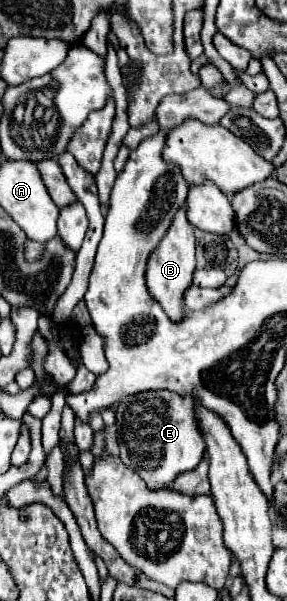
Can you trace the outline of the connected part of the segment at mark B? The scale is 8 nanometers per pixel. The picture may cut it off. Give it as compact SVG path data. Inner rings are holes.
M181 206L173 216L173 222L171 222L167 234L157 244L157 248L151 252L151 256L147 260L147 270L145 270L145 282L147 282L147 290L149 290L151 298L155 298L161 304L161 308L165 310L165 314L175 322L179 318L183 318L183 314L185 314L183 290L187 290L187 286L191 286L193 270L195 270L195 234L193 234L193 226L187 220L185 206Z

